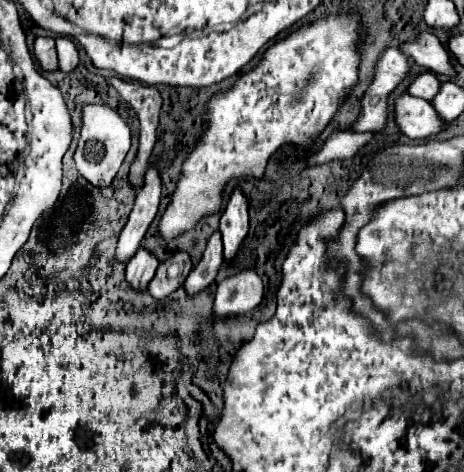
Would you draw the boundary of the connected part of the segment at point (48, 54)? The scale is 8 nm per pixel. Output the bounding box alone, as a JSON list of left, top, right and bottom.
[34,38,58,72]

